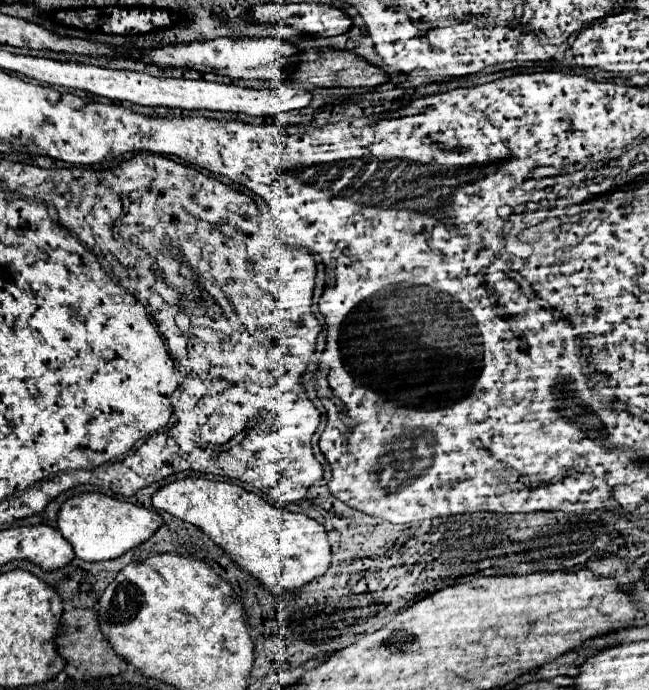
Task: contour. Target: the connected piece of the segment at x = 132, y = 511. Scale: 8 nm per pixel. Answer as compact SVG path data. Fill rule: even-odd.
M85 492L69 498L59 510L59 532L69 540L77 558L87 562L113 560L147 542L163 524L163 518L147 508L105 496L101 492Z

